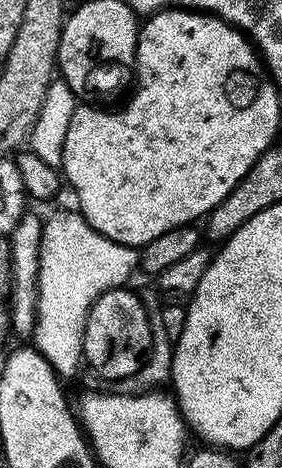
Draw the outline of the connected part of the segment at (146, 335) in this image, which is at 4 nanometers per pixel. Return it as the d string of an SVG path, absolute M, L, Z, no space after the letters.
M127 287L111 288L97 298L88 312L84 327L83 359L100 376L119 382L134 376L146 363L152 347L152 324L148 320L148 308Z

